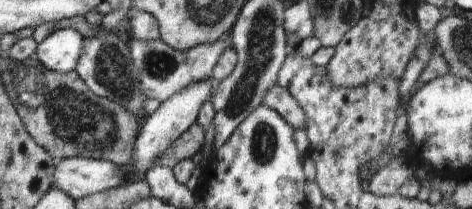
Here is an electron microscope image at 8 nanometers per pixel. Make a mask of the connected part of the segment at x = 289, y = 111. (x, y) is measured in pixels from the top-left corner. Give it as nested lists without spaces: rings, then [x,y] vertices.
[[[276,84],[266,91],[263,103],[273,108],[293,128],[306,130],[307,120],[299,102],[280,85]]]

